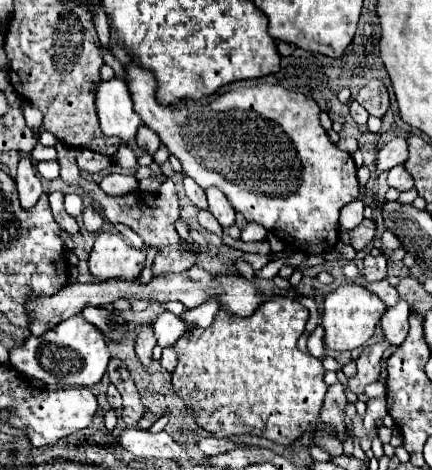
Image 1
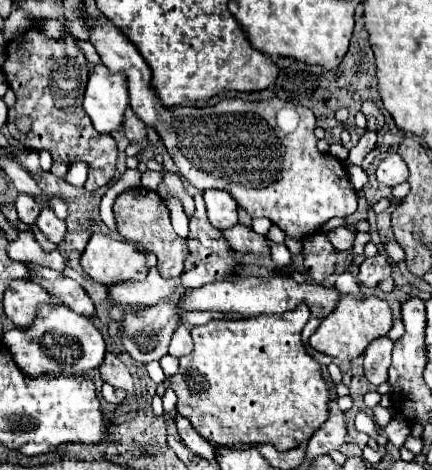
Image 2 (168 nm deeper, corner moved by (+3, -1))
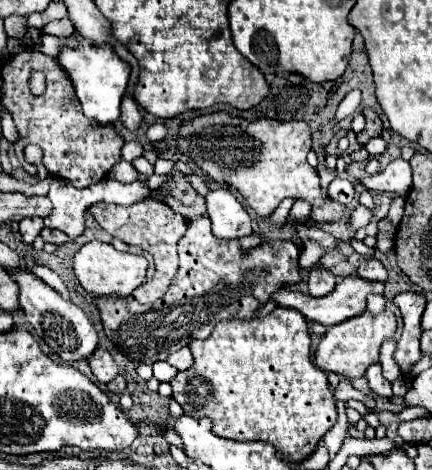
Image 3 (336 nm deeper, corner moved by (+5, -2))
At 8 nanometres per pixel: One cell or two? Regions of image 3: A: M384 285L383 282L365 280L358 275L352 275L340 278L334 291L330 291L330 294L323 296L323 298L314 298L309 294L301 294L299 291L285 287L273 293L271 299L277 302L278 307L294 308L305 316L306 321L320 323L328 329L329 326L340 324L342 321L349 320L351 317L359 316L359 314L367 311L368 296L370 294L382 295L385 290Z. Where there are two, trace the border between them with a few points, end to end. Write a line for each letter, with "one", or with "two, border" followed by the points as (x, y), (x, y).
A: one

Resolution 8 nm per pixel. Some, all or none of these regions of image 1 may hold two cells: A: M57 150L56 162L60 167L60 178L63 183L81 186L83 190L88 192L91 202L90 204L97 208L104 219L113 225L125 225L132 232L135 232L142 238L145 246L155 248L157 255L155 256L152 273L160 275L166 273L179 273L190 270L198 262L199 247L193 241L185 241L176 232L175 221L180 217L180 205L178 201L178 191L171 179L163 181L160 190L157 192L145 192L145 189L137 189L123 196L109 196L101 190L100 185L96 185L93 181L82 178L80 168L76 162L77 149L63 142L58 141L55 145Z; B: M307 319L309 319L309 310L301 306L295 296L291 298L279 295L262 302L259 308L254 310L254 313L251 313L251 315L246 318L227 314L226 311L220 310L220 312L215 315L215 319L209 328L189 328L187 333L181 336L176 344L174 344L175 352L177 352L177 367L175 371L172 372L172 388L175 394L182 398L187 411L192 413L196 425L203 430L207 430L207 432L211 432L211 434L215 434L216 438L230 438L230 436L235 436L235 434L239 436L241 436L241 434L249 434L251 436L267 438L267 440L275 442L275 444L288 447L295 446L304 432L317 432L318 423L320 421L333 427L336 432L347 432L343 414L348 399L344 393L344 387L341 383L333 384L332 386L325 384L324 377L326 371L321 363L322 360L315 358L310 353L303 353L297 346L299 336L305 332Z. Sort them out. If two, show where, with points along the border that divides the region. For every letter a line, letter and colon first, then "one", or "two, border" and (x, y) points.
A: one
B: two, border (328, 386), (319, 410), (320, 420)

